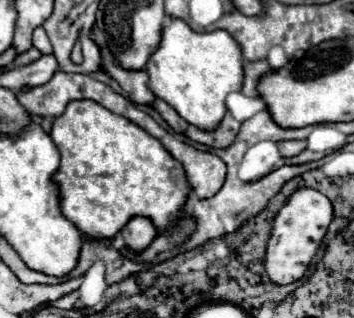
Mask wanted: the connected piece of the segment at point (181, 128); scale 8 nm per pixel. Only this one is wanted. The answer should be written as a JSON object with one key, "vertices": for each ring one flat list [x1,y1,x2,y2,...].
{"vertices":[[155,98,155,100,151,102,151,106,153,106,161,116,163,116,163,120,165,120,165,122,175,130,175,132,181,132,181,134,185,132,187,122,185,122,185,120,183,120,183,118,181,118,181,116,179,116,179,114,177,114,169,104,167,104,167,102,163,102,161,98]]}

